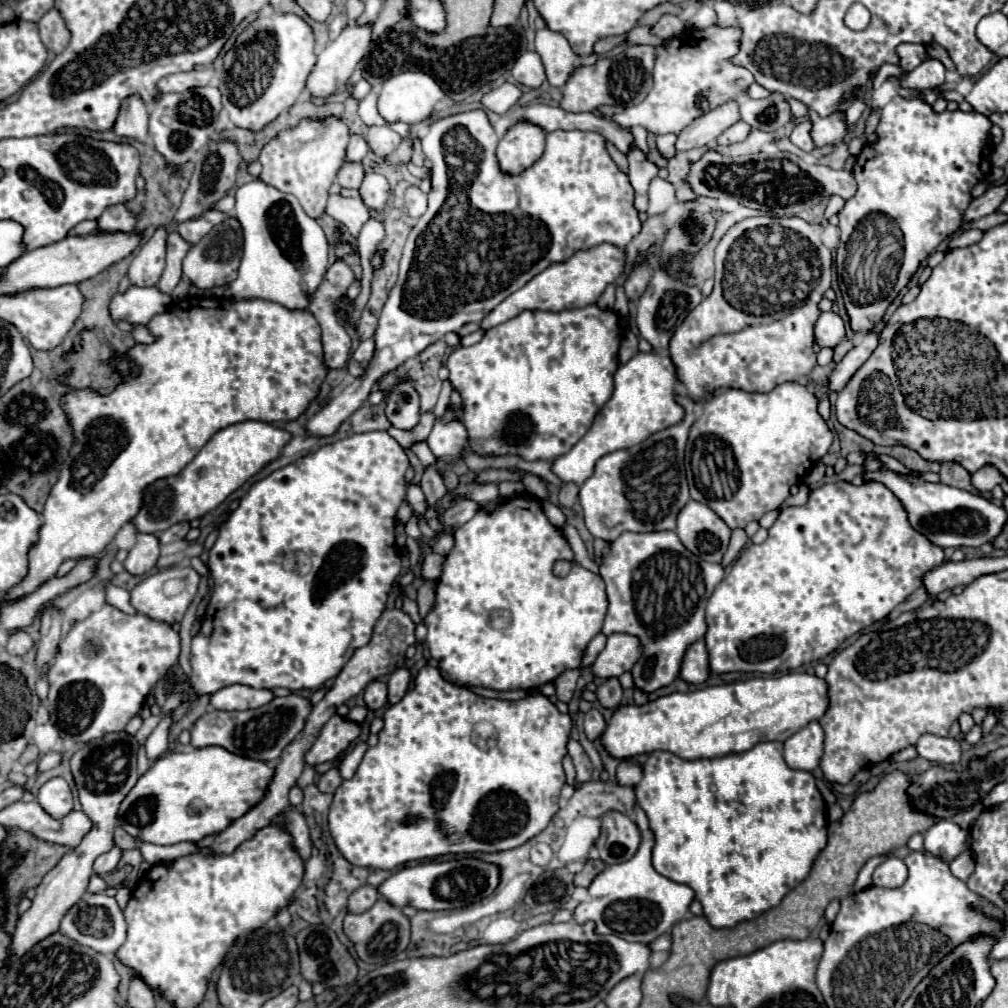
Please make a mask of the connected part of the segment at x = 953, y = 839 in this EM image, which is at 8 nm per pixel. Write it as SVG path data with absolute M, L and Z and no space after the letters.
M939 820L925 832L925 850L945 862L954 860L969 844L969 833L953 820Z

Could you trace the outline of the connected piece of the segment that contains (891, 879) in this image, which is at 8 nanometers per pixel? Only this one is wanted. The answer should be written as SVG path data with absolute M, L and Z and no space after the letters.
M891 856L883 864L879 864L873 872L873 884L881 888L897 888L907 880L907 866L901 858Z

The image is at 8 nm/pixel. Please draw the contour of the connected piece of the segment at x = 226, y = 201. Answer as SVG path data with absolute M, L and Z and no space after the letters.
M223 196L219 202L215 202L211 206L211 210L219 210L219 212L225 212L225 214L233 214L233 208L235 208L235 198L233 196Z

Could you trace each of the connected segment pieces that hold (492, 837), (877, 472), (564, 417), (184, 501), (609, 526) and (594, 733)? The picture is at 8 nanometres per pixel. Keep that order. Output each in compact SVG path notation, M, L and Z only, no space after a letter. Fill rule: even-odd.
M423 666L413 680L413 688L403 696L401 702L389 706L383 714L383 728L379 732L379 742L375 748L367 748L357 772L353 778L343 780L343 784L335 790L333 802L329 808L329 832L339 848L339 852L355 866L365 868L381 868L393 870L411 860L425 860L437 858L447 854L475 854L475 852L503 852L525 844L527 840L535 838L551 818L559 810L559 792L565 784L565 772L561 760L567 752L567 738L571 732L571 718L569 714L561 714L547 696L525 696L519 700L499 700L499 698L483 698L467 688L457 688L451 682L443 680L437 668Z
M865 452L863 480L881 482L883 486L887 486L895 494L895 498L903 504L909 524L917 532L927 536L935 546L941 548L981 546L985 542L991 542L999 534L999 528L1003 528L1003 524L1007 522L1007 512L995 506L993 502L961 488L953 488L947 484L931 484L923 478L915 478L909 474L897 474L883 466L877 452ZM937 514L945 514L945 516L937 516Z
M597 304L585 306L585 308L573 308L573 310L563 310L563 312L543 312L543 310L525 310L519 316L489 328L481 342L465 348L459 346L457 350L453 350L453 354L447 358L447 368L449 368L449 380L453 384L453 388L459 390L461 398L463 398L463 424L469 430L469 442L471 442L471 450L477 454L519 454L525 460L555 460L555 456L561 456L563 452L567 452L567 448L571 448L571 444L575 444L575 440L579 440L579 436L583 436L583 432L587 432L587 428L591 428L591 420L595 418L595 412L599 412L599 408L611 398L613 392L613 374L619 368L619 360L617 360L617 352L619 352L619 344L623 338L623 326L619 316L613 310L601 310Z
M255 420L231 424L219 430L199 450L193 462L187 464L187 468L183 468L177 476L161 478L145 488L141 510L133 518L137 532L159 534L177 522L189 522L193 518L205 516L207 512L217 508L231 492L243 486L251 476L255 476L265 464L275 460L289 440L291 434L287 430Z
M675 394L675 400L687 410L679 424L649 436L645 442L629 450L617 450L603 456L597 462L593 476L581 486L579 502L583 506L585 524L595 538L613 542L623 532L675 530L675 518L689 502L683 452L689 428L695 422L695 400L679 394Z
M595 708L589 710L585 714L585 736L593 742L603 734L603 730L605 730L605 720L603 720L601 712L595 710Z

